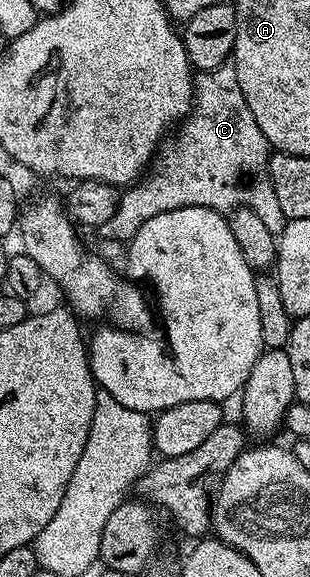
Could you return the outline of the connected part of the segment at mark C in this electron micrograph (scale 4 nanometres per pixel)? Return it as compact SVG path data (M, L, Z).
M232 63L198 72L194 76L193 108L189 110L188 117L176 126L175 132L177 134L173 138L170 136L162 140L144 176L120 194L116 211L107 223L98 226L97 233L105 239L127 243L135 231L147 223L147 219L155 219L155 215L163 215L163 211L175 211L179 207L192 205L218 211L244 207L259 215L267 231L280 235L285 230L287 218L283 215L283 207L279 207L279 198L276 197L275 187L269 178L271 146L263 131L259 131L255 115L251 115L251 107L247 107L247 99L243 99L243 91L239 91L239 75L235 75Z

